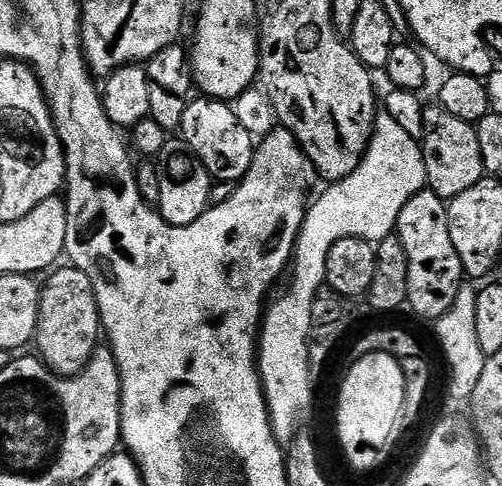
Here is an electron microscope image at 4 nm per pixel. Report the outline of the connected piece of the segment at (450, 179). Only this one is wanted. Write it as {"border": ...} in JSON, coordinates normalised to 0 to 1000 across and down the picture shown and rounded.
{"border":[[[876,218],[863,220],[843,220],[837,265],[849,374],[855,393],[894,416],[906,403],[924,399],[924,391],[948,383],[948,374],[964,366],[960,319],[946,257],[926,255],[922,247],[900,243]]]}

